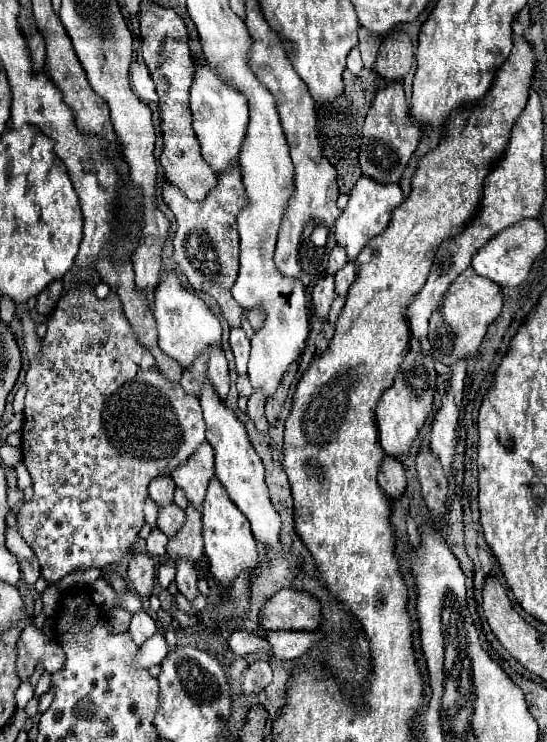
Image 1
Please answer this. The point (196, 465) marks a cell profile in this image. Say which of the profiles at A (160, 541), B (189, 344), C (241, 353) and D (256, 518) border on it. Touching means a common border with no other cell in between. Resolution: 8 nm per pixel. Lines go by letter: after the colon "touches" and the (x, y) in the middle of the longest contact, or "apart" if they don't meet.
A: apart
B: apart
C: apart
D: touches (213, 456)

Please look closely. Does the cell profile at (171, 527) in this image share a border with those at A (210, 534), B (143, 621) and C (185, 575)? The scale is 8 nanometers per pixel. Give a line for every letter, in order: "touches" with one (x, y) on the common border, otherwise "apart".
A: apart
B: apart
C: apart

